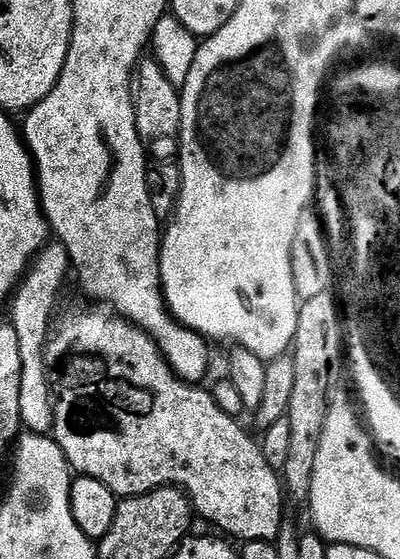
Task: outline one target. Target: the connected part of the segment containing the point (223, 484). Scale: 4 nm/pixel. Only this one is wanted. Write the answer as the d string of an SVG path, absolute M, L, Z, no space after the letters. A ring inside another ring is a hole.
M92 309L89 313L68 313L51 330L45 347L45 367L48 371L48 381L54 390L53 407L53 427L51 432L54 434L54 440L62 447L69 465L79 476L89 477L95 481L101 481L102 484L115 493L117 498L137 497L143 493L149 493L155 489L165 487L175 487L183 489L188 494L189 501L192 502L193 510L200 513L208 521L213 521L221 534L229 538L237 537L237 542L246 541L271 541L275 542L277 535L280 534L280 524L286 520L284 513L284 501L286 502L286 490L282 484L282 477L277 470L266 463L262 455L259 444L243 429L237 418L226 415L216 401L212 398L211 392L199 384L183 381L177 377L176 372L168 365L168 360L160 354L160 348L157 347L152 336L138 326L133 325L131 321L125 321L123 317L112 311L103 311Z

